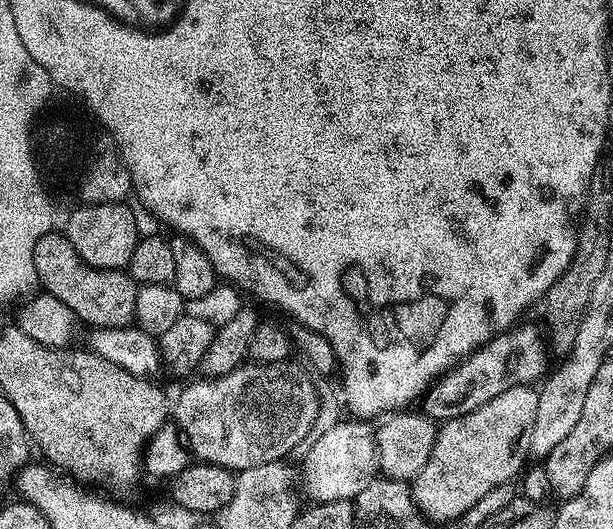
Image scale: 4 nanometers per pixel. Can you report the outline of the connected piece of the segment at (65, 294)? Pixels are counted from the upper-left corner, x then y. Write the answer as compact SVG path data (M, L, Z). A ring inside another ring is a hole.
M51 231L34 244L34 272L37 280L42 281L41 288L50 293L64 307L68 307L74 313L79 322L87 321L90 325L100 327L99 330L125 329L135 320L134 308L136 307L136 295L139 286L126 269L97 269L89 265L80 257L76 247L66 238L65 232Z

